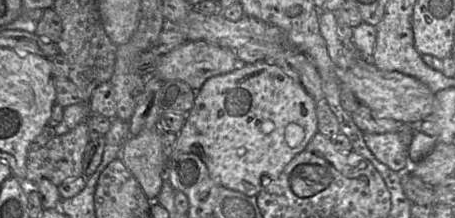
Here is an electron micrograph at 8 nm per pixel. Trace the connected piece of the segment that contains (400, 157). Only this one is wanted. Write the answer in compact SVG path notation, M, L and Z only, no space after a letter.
M398 132L364 133L363 139L378 161L399 173L407 170L410 165L408 147L402 143Z

